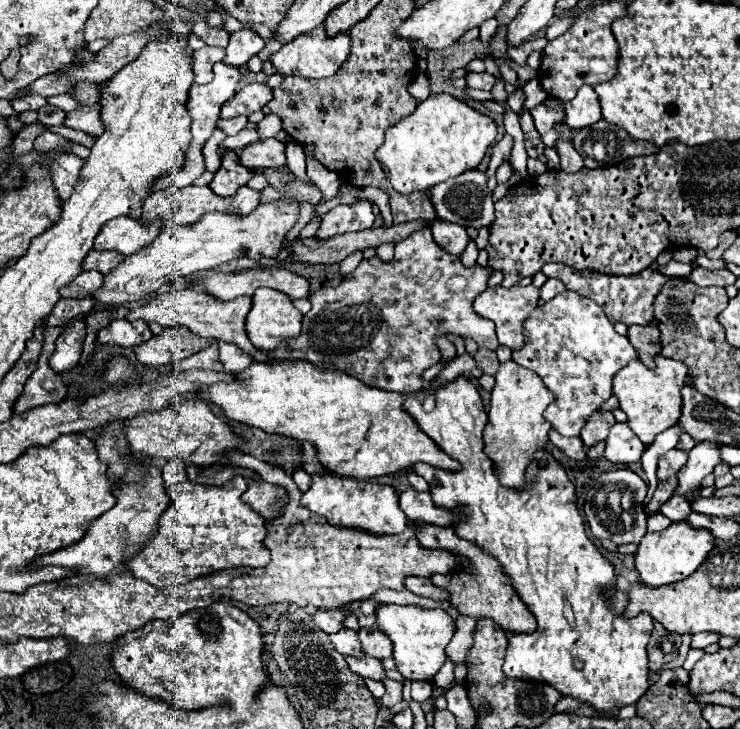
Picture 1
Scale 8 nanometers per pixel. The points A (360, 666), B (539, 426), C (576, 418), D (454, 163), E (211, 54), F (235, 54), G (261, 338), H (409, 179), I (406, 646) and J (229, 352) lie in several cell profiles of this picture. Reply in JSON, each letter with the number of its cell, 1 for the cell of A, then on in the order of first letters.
{"A":1,"B":2,"C":3,"D":4,"E":5,"F":6,"G":7,"H":4,"I":8,"J":9}

